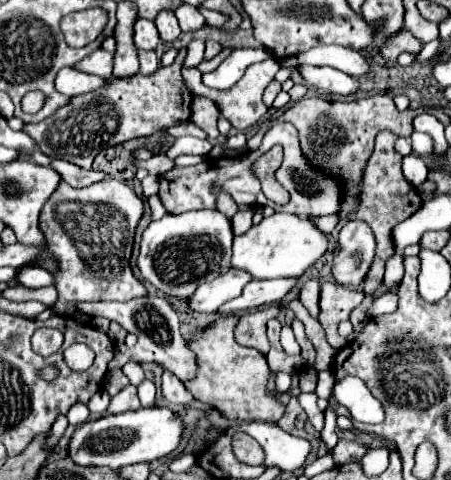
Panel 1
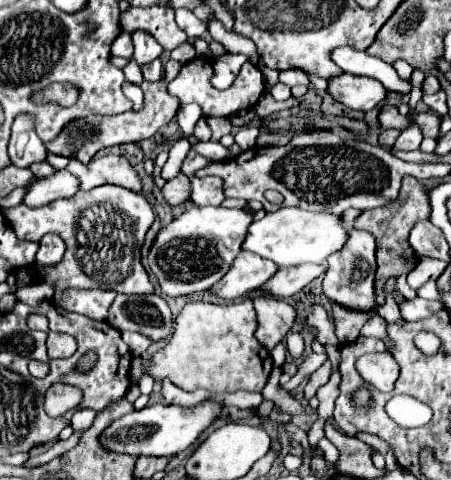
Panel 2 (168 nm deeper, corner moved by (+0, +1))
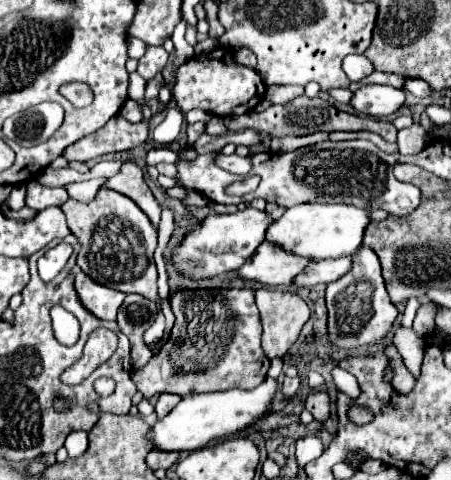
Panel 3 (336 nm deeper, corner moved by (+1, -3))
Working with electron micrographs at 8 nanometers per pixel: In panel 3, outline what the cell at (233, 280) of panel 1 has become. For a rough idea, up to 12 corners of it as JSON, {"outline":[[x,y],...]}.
{"outline":[[266,240],[238,272],[288,286],[312,258]]}

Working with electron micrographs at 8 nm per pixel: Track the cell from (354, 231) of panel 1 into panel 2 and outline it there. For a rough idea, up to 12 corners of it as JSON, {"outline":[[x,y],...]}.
{"outline":[[347,230],[327,258],[323,292],[373,310],[375,236]]}

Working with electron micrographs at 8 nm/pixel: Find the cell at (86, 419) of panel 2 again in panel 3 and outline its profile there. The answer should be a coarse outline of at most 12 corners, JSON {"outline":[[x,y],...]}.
{"outline":[[72,432],[64,448],[70,458],[78,458],[88,448],[86,432]]}

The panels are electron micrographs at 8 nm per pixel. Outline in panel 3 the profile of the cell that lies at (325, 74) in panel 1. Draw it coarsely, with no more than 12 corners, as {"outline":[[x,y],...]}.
{"outline":[[364,86],[352,98],[358,114],[382,118],[404,106],[394,86]]}

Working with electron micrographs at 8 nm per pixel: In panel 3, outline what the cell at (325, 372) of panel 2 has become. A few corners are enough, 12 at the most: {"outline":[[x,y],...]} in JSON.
{"outline":[[324,390],[310,392],[306,410],[314,420],[330,418],[330,398]]}

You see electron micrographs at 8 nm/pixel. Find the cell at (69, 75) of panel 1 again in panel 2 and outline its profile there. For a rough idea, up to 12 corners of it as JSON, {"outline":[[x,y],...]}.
{"outline":[[123,82],[123,94],[133,100],[135,110],[143,104],[143,90]]}

